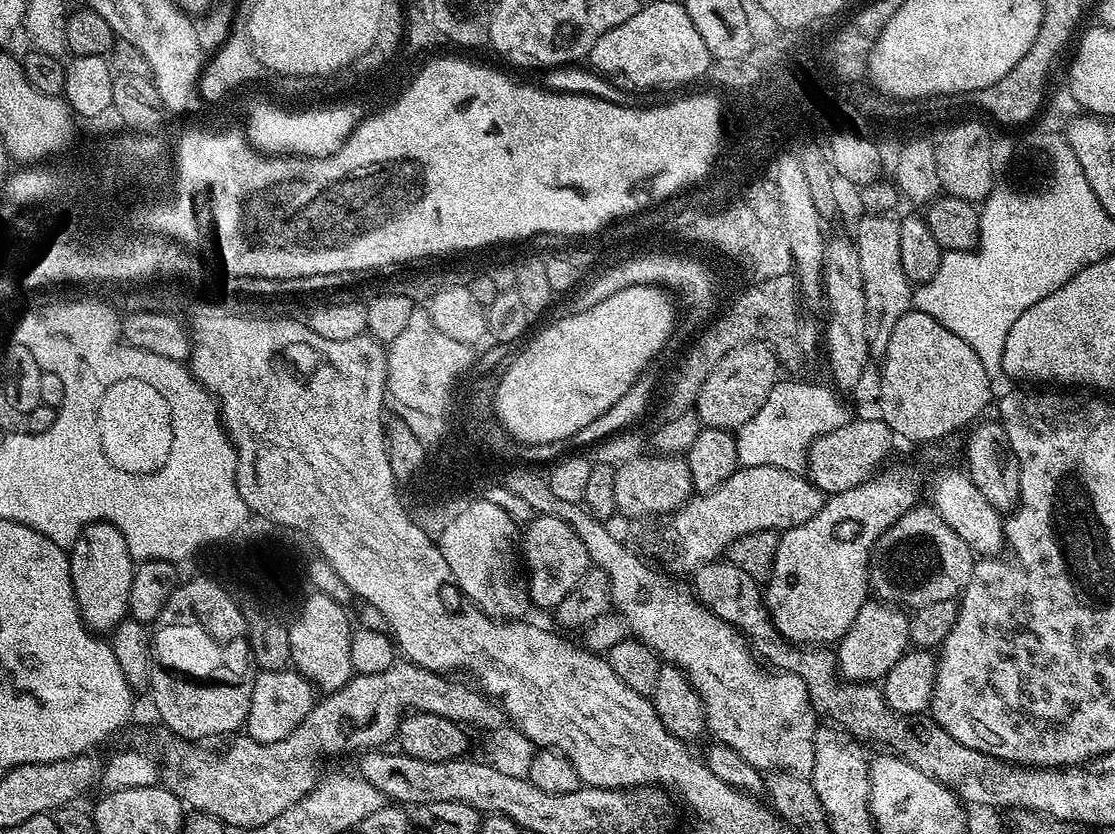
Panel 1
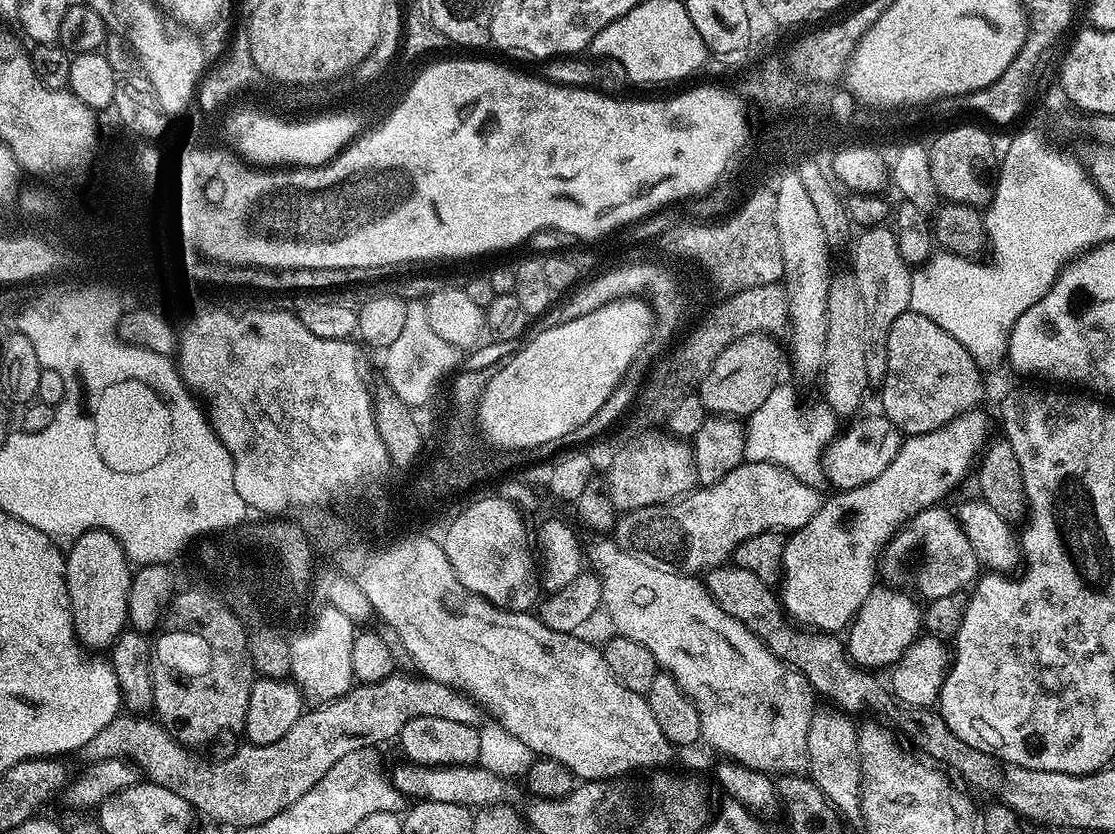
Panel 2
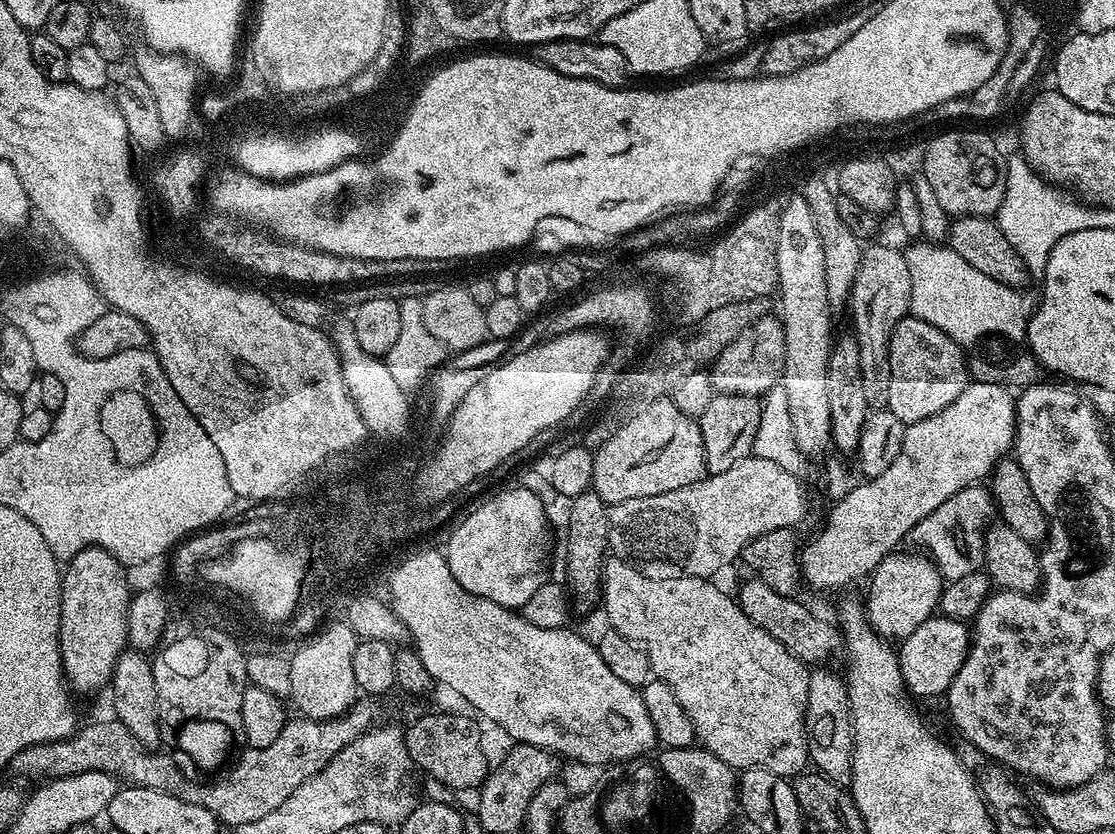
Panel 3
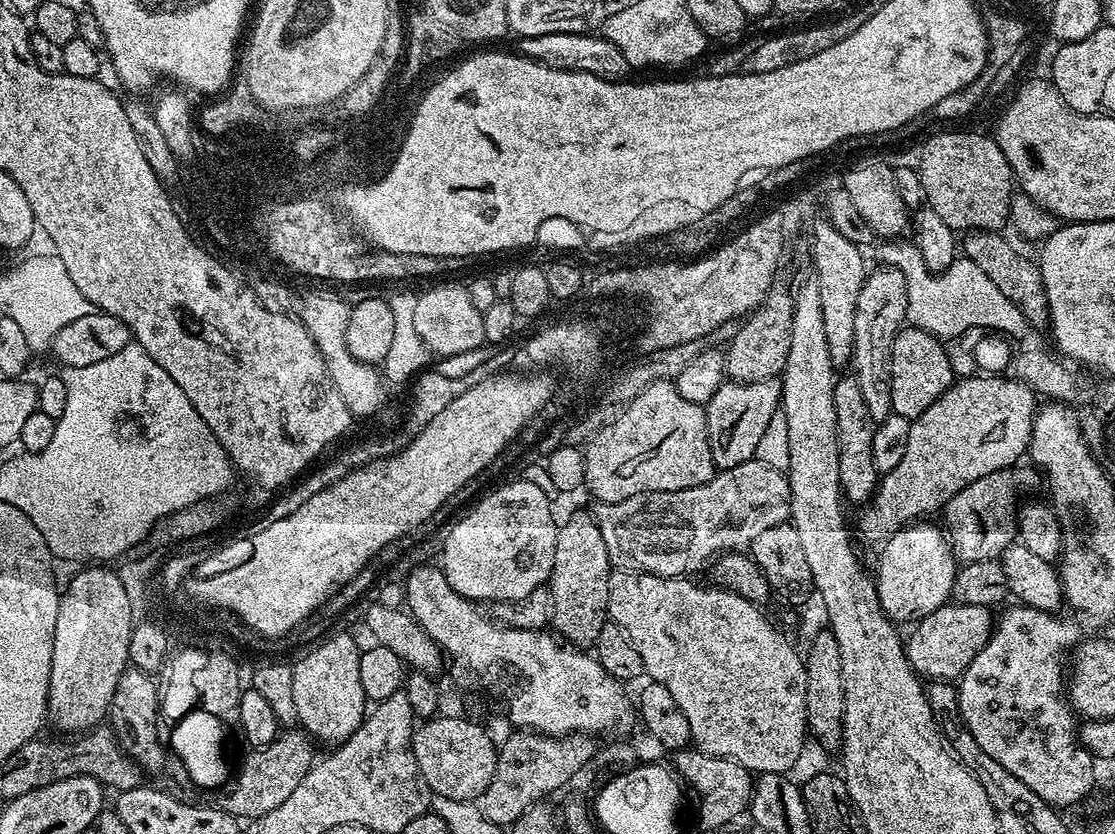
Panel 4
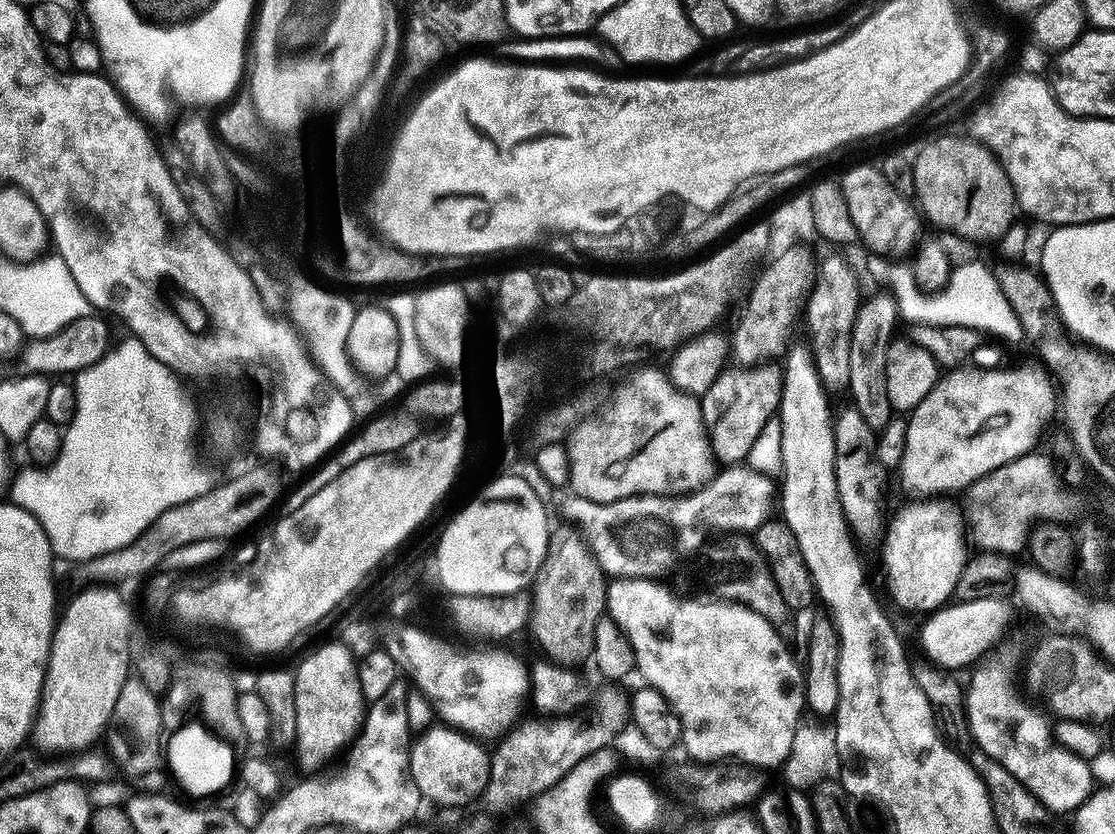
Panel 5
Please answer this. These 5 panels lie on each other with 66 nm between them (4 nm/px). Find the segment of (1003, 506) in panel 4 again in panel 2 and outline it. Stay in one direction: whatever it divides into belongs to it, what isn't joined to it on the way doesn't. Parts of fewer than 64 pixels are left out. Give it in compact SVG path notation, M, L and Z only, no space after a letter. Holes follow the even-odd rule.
M944 506L927 508L912 517L882 553L883 575L885 572L896 586L913 584L917 588L915 591L921 597L924 595L925 601L965 591L977 579L981 568L974 546L970 546L970 538L966 538L959 519L953 513L951 516Z

